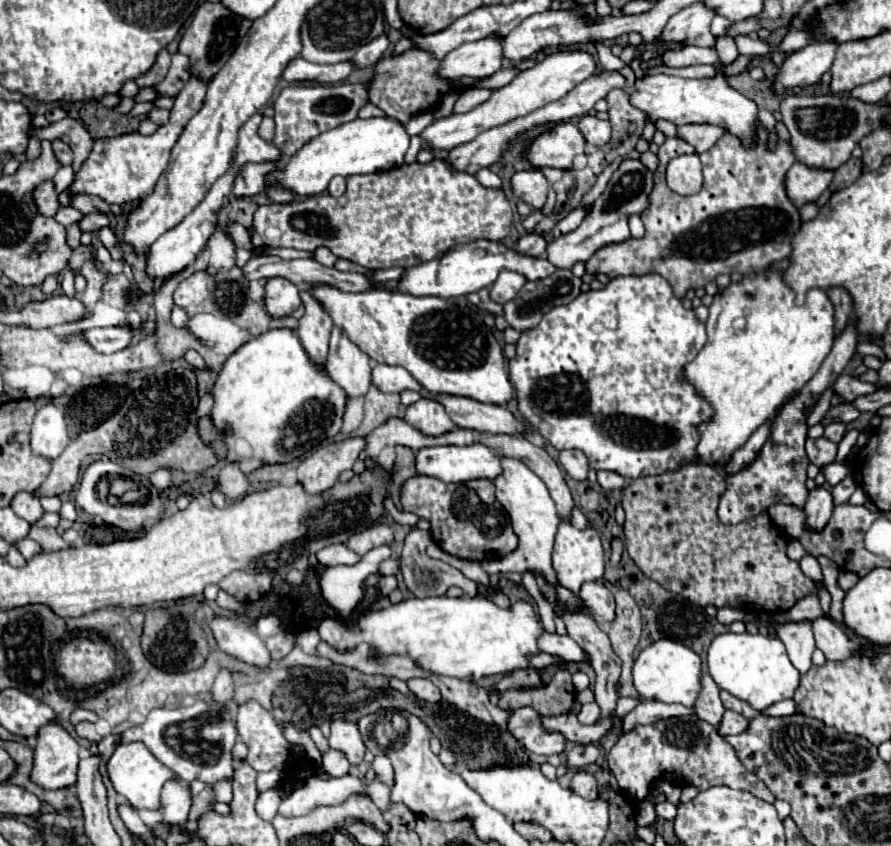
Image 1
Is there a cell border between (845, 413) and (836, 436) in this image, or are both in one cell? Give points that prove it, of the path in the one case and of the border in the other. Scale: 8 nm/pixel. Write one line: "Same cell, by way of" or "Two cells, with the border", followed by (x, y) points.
Two cells, with the border (825, 427), (826, 425), (830, 425), (830, 423), (833, 422), (841, 422), (847, 425)

